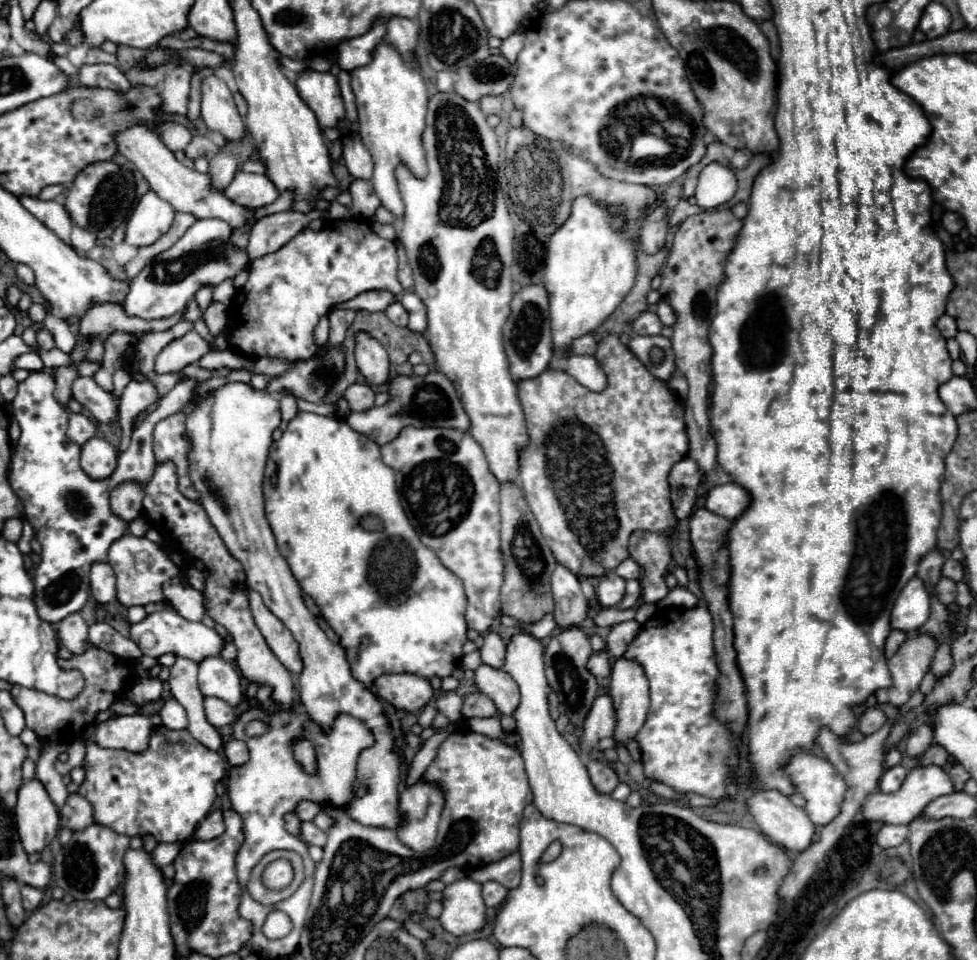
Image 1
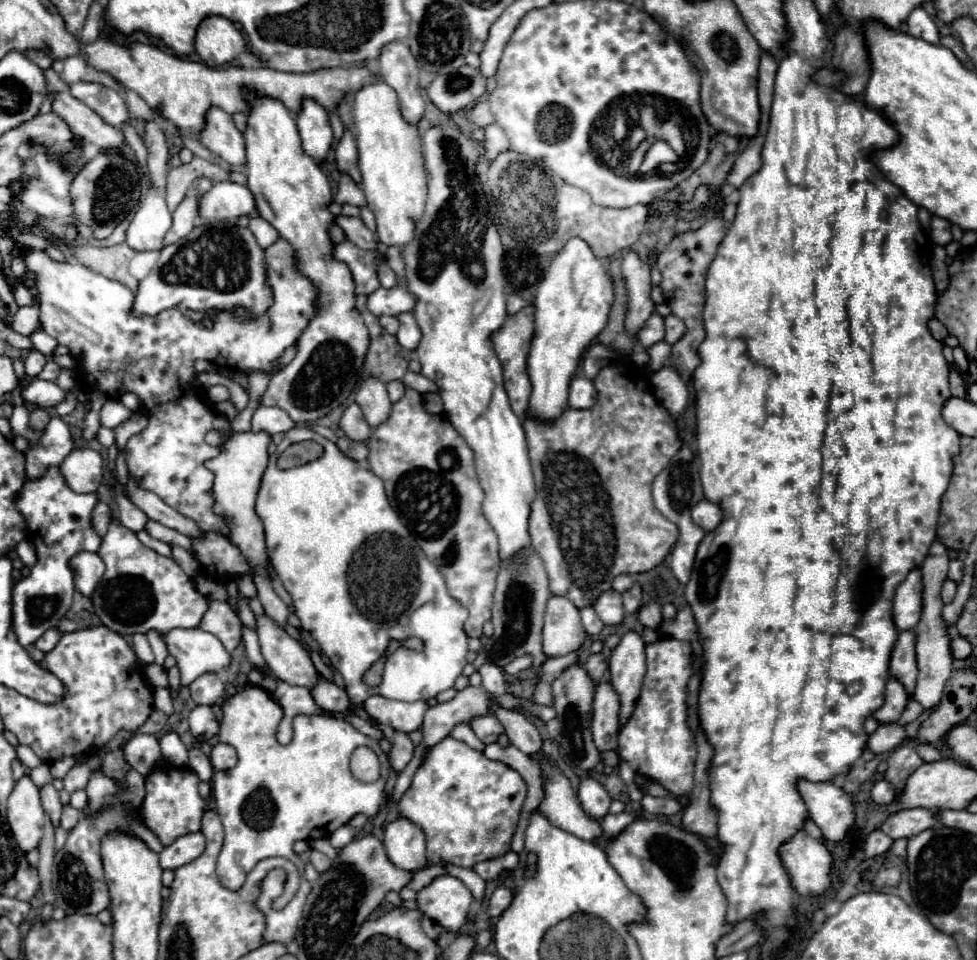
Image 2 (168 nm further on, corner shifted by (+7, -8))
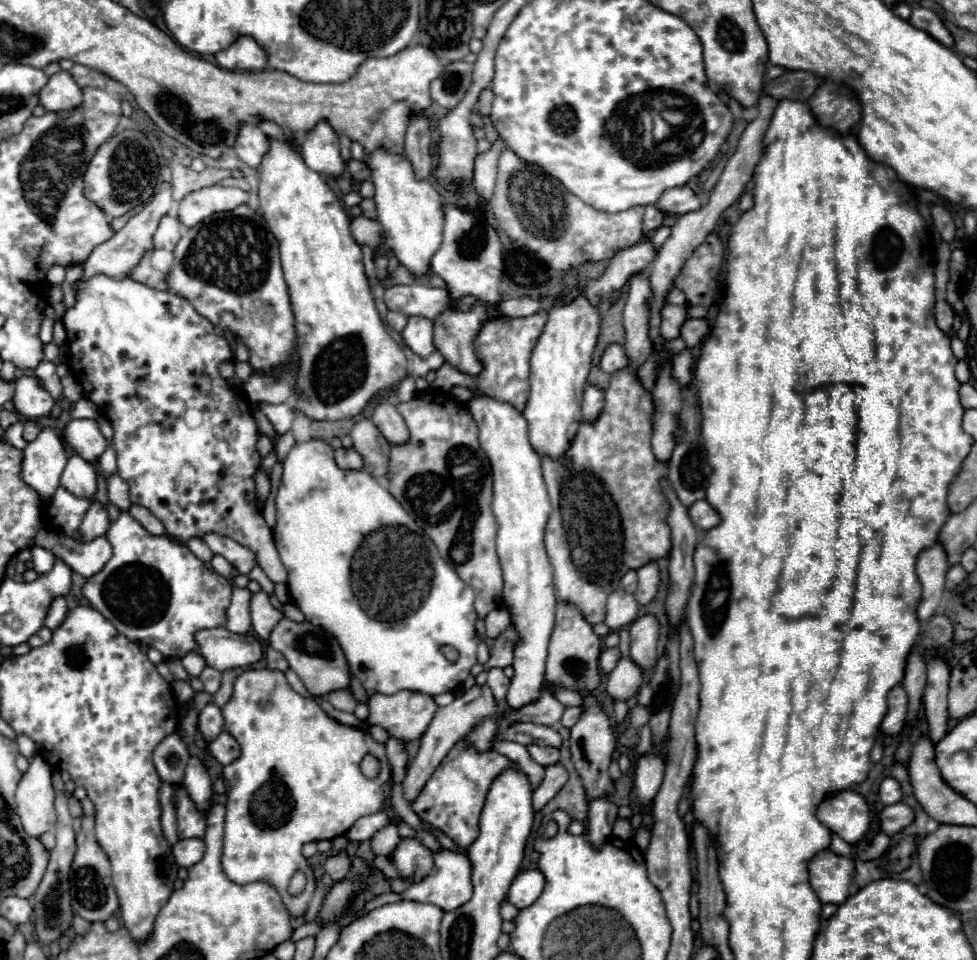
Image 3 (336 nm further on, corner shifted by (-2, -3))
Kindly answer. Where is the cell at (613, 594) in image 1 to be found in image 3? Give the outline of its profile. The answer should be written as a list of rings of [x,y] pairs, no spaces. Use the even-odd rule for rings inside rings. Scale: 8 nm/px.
[[[616,590],[608,596],[608,608],[606,608],[606,626],[612,630],[620,630],[628,624],[632,624],[638,618],[638,602],[632,594],[624,590]]]

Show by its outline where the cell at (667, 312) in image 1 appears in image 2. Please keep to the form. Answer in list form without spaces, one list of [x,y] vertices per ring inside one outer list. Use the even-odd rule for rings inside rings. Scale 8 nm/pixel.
[[[675,315],[665,317],[665,341],[669,345],[677,343],[681,339],[683,331],[685,331],[685,327],[683,327],[683,321],[679,317],[675,317]]]

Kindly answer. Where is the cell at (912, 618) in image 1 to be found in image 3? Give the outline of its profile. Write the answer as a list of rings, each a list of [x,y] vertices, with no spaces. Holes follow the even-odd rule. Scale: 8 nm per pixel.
[[[940,542],[918,554],[916,574],[922,582],[922,600],[918,606],[920,620],[930,620],[936,614],[936,608],[944,592],[944,578],[948,568],[948,556]]]

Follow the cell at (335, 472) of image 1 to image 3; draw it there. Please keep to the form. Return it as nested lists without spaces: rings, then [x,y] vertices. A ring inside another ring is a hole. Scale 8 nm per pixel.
[[[308,440],[304,444],[296,444],[284,460],[282,482],[276,496],[276,510],[278,510],[278,522],[274,530],[274,540],[276,540],[280,560],[288,572],[290,598],[300,608],[300,612],[306,616],[308,622],[316,626],[324,626],[324,630],[328,630],[340,642],[352,674],[362,682],[366,690],[376,690],[380,694],[396,694],[400,690],[414,690],[428,696],[436,696],[442,692],[456,690],[468,678],[470,668],[476,664],[476,646],[480,642],[480,636],[474,626],[476,622],[474,592],[468,594],[468,586],[458,578],[456,570],[442,556],[438,556],[434,544],[426,546],[426,540],[424,540],[426,536],[420,530],[420,526],[416,526],[414,518],[400,506],[400,502],[396,502],[392,494],[388,494],[388,488],[380,480],[372,478],[366,470],[358,470],[358,472],[340,470],[334,462],[334,450],[324,440]],[[442,646],[452,646],[458,650],[458,660],[454,664],[446,660],[446,656],[440,650]]]

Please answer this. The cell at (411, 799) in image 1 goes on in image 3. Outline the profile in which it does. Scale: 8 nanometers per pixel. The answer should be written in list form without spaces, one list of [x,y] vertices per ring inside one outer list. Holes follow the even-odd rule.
[[[402,840],[392,858],[400,872],[400,880],[420,882],[430,874],[434,866],[432,852],[418,840]]]

